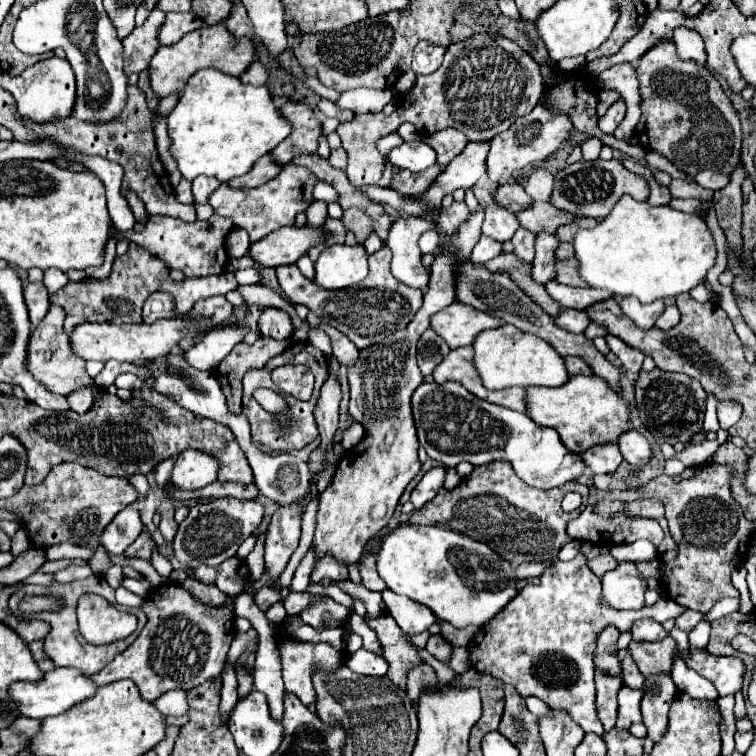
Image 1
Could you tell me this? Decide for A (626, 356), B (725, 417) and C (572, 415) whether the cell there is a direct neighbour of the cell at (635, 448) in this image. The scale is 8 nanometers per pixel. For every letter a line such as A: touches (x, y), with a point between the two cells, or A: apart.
A: apart
B: apart
C: touches (622, 434)

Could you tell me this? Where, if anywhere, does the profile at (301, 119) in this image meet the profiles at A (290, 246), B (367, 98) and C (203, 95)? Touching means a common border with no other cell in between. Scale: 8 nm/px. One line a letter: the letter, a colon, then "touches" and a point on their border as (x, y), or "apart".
A: apart
B: apart
C: touches (289, 132)

